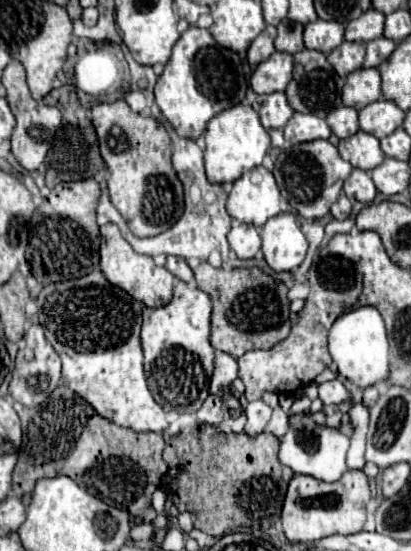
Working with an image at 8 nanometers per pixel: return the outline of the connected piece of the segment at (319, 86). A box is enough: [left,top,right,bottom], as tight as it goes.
[285,48,345,118]

